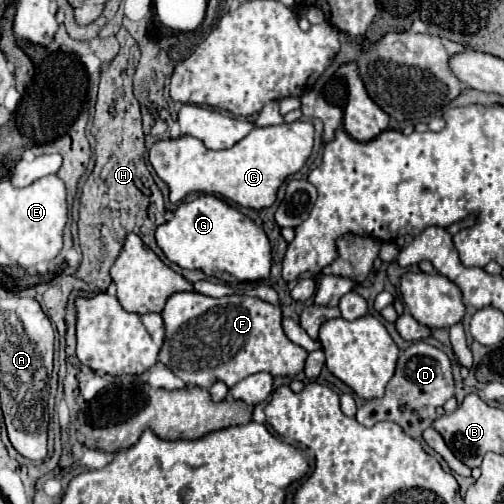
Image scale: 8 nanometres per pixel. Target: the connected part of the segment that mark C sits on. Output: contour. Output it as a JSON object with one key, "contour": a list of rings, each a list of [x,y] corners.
{"contour":[[[307,121],[283,123],[275,127],[255,127],[247,137],[229,149],[211,151],[199,139],[181,135],[177,139],[161,139],[149,149],[149,163],[167,183],[171,203],[183,201],[191,193],[219,195],[231,203],[251,209],[271,207],[279,185],[297,173],[313,147],[313,125]]]}

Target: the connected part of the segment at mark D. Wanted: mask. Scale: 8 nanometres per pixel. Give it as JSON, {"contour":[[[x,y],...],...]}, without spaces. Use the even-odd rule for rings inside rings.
{"contour":[[[415,341],[411,347],[401,351],[397,359],[397,369],[393,379],[387,383],[387,391],[383,397],[367,401],[357,411],[357,421],[361,425],[375,425],[379,421],[395,421],[399,423],[411,437],[421,439],[421,433],[431,427],[431,423],[437,419],[437,407],[443,407],[449,397],[455,393],[455,383],[451,375],[451,361],[449,357],[425,343]]]}

